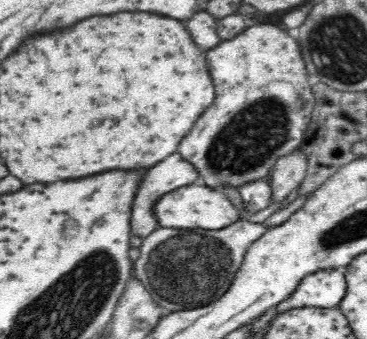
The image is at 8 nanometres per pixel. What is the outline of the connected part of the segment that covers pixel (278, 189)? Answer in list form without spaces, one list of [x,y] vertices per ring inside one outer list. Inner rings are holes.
[[[296,148],[277,160],[268,180],[271,188],[270,203],[282,203],[297,189],[305,177],[305,155]]]

